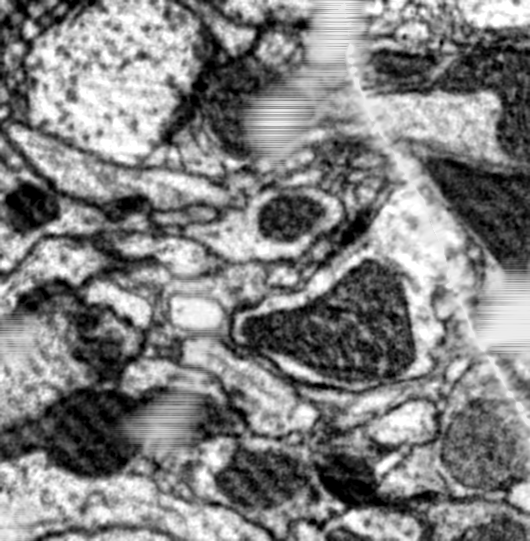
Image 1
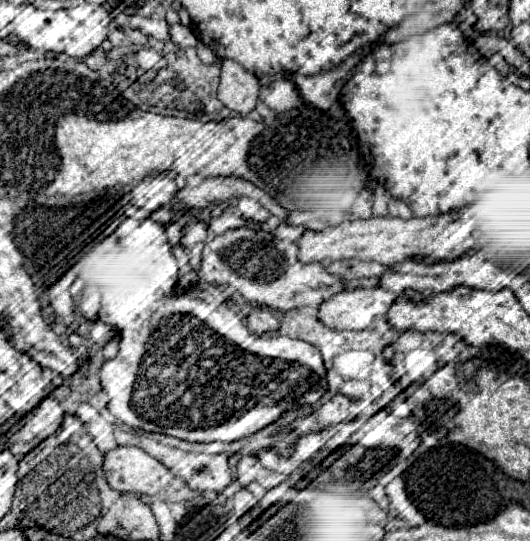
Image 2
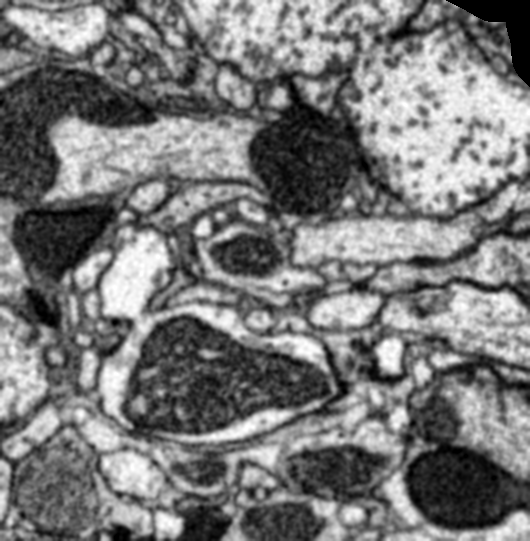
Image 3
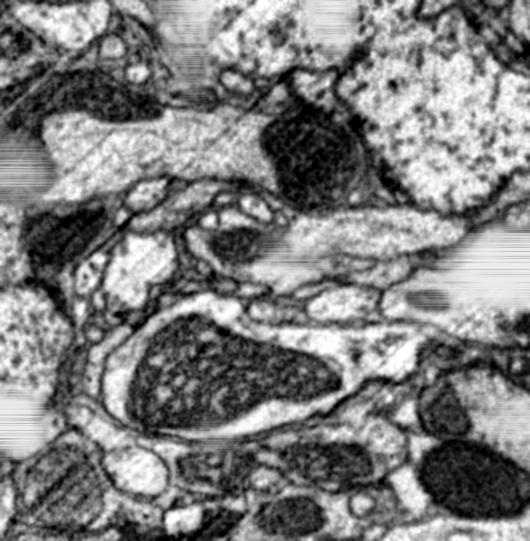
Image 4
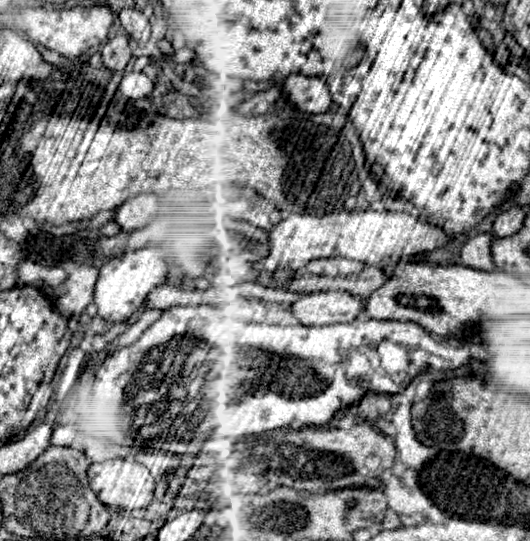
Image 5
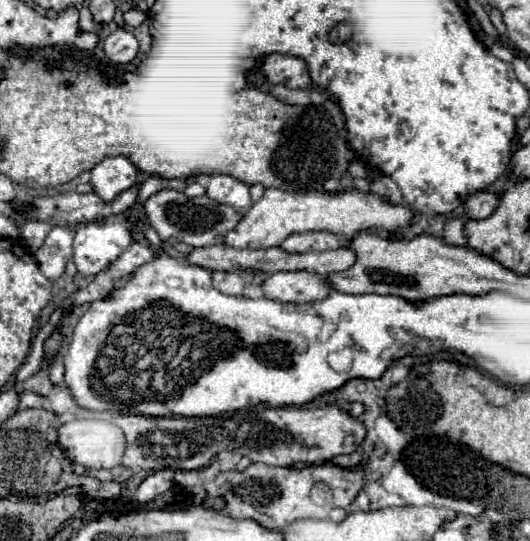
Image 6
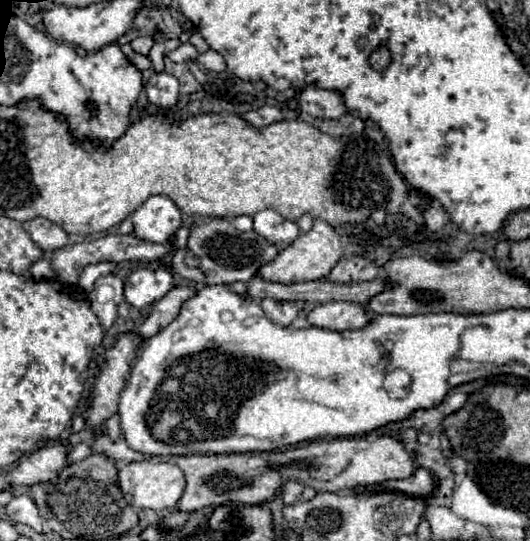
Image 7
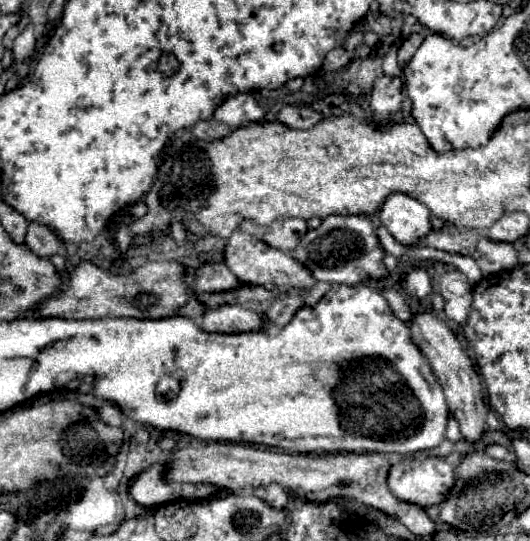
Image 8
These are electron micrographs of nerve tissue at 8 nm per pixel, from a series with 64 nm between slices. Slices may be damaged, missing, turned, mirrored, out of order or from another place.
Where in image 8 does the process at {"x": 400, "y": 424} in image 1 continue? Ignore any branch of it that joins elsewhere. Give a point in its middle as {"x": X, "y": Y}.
{"x": 425, "y": 482}

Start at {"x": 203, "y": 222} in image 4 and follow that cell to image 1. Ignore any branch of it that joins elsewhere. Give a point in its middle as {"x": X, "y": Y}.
{"x": 364, "y": 197}

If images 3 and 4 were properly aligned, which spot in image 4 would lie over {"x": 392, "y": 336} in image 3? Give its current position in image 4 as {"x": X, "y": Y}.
{"x": 398, "y": 327}

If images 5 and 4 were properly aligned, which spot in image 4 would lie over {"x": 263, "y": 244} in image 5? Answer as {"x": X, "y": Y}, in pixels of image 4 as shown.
{"x": 269, "y": 244}

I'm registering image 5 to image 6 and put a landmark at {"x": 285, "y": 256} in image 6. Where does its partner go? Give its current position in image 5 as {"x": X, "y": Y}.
{"x": 306, "y": 280}

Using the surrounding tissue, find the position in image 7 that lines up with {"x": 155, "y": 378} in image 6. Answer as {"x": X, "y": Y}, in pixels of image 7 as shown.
{"x": 214, "y": 413}

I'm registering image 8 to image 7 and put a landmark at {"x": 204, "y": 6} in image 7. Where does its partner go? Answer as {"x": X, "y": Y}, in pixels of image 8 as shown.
{"x": 344, "y": 3}

